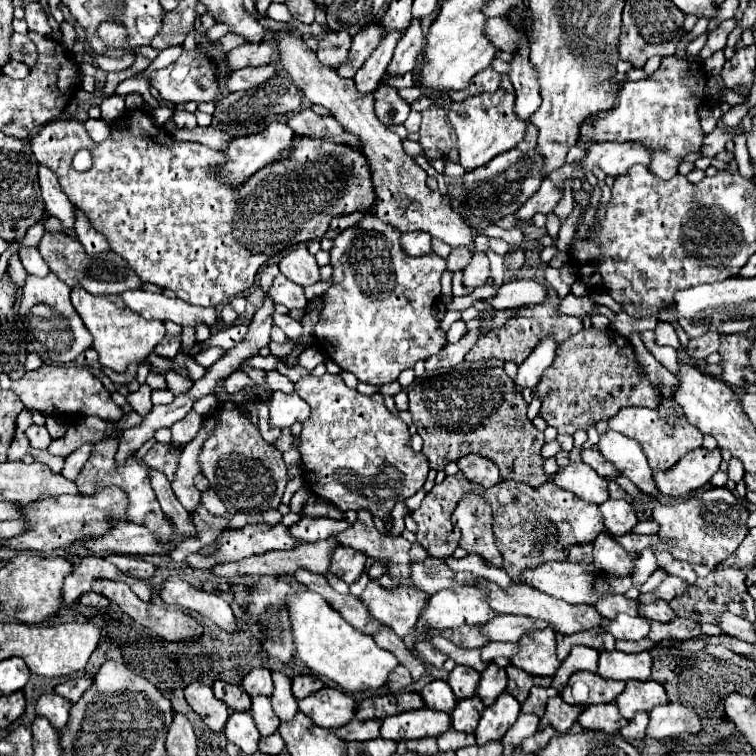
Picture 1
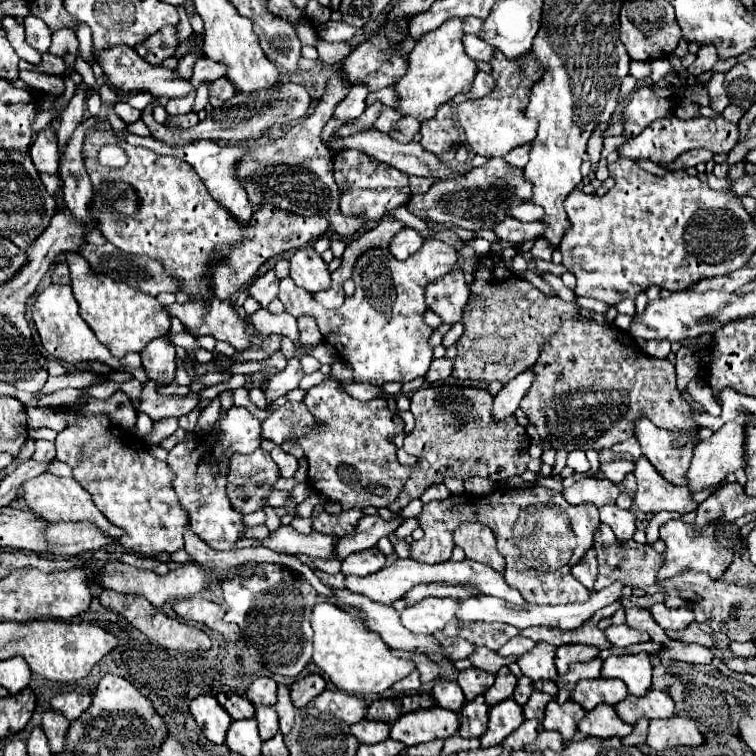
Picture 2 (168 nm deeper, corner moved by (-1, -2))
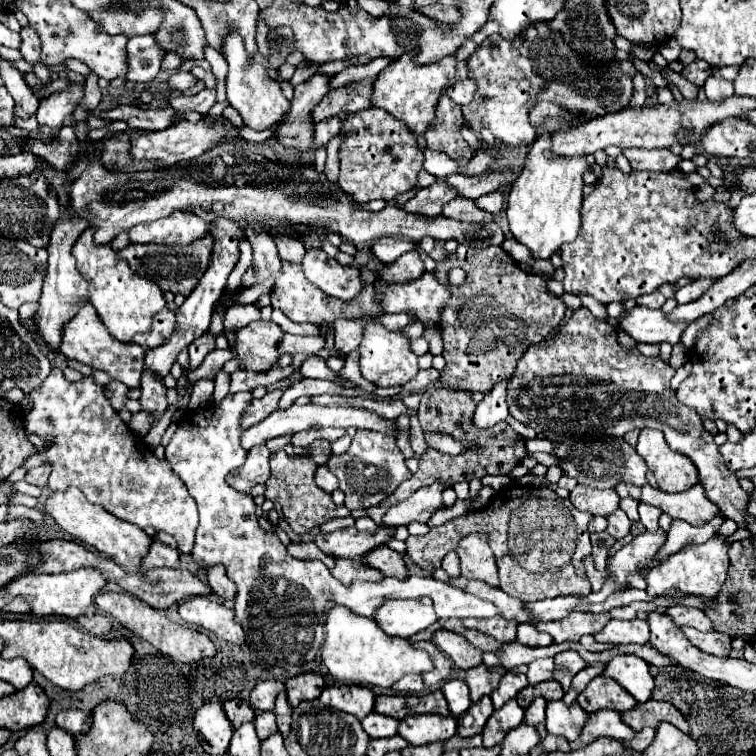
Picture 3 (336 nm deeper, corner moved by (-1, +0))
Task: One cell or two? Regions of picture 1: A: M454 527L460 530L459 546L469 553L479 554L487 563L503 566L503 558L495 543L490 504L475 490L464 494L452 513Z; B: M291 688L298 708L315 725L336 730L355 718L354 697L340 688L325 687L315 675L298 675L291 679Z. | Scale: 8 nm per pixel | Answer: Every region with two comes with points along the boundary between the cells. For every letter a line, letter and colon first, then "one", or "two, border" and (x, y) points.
A: one
B: two, border (324, 686), (308, 696), (297, 700)

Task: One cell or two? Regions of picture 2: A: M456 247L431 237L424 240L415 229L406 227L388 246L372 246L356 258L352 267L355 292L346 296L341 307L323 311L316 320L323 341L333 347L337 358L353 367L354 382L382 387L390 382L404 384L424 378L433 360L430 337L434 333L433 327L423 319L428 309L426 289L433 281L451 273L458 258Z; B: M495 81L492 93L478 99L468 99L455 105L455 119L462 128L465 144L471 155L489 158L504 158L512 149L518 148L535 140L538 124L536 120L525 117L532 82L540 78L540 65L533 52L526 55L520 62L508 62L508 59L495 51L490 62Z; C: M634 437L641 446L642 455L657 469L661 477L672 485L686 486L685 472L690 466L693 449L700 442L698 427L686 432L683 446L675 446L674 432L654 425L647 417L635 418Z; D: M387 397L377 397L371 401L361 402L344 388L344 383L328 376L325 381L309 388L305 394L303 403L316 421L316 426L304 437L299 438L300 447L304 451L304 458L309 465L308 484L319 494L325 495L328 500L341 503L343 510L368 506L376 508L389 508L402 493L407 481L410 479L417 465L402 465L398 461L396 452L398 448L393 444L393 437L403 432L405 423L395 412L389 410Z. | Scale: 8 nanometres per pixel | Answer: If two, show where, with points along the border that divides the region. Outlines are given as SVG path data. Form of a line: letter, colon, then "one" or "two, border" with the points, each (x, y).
A: two, border (424, 240), (421, 247), (404, 260), (399, 260), (394, 256), (388, 246)
B: one
C: one
D: one

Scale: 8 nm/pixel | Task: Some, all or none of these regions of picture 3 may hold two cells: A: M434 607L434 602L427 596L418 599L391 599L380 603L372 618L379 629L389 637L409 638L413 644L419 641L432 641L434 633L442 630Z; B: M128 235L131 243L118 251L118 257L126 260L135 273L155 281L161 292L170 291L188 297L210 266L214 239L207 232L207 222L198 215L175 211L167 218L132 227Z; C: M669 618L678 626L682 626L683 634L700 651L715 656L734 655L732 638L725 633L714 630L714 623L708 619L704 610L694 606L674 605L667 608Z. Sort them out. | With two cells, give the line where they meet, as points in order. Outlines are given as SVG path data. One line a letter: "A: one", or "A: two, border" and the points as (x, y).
A: two, border (437, 621), (418, 630), (409, 638)
B: two, border (207, 232), (203, 236), (187, 243), (131, 242)
C: two, border (682, 626), (692, 626), (705, 632), (713, 630)

